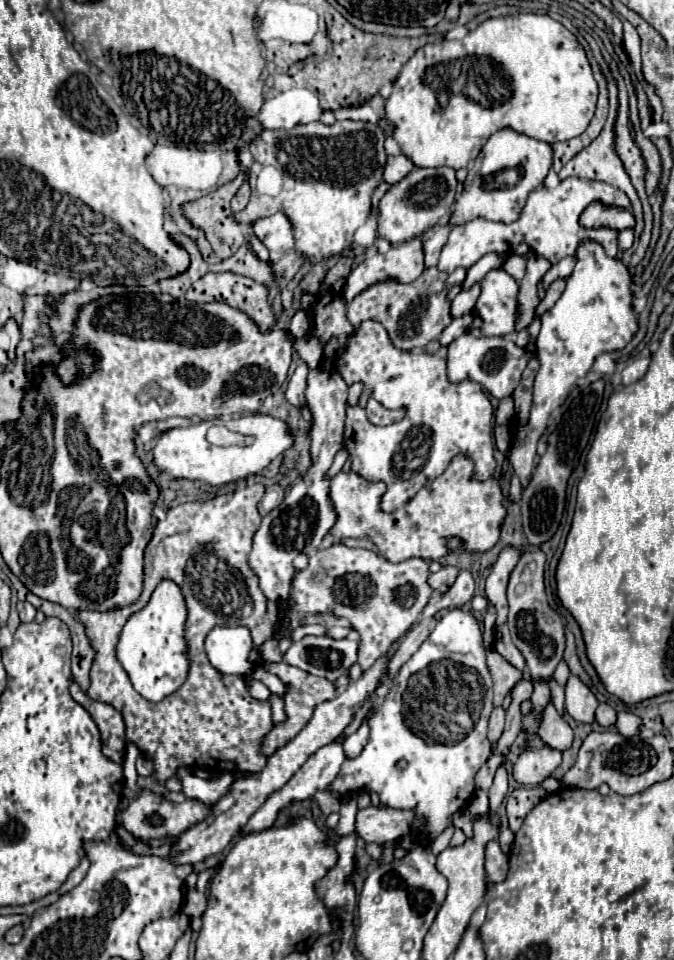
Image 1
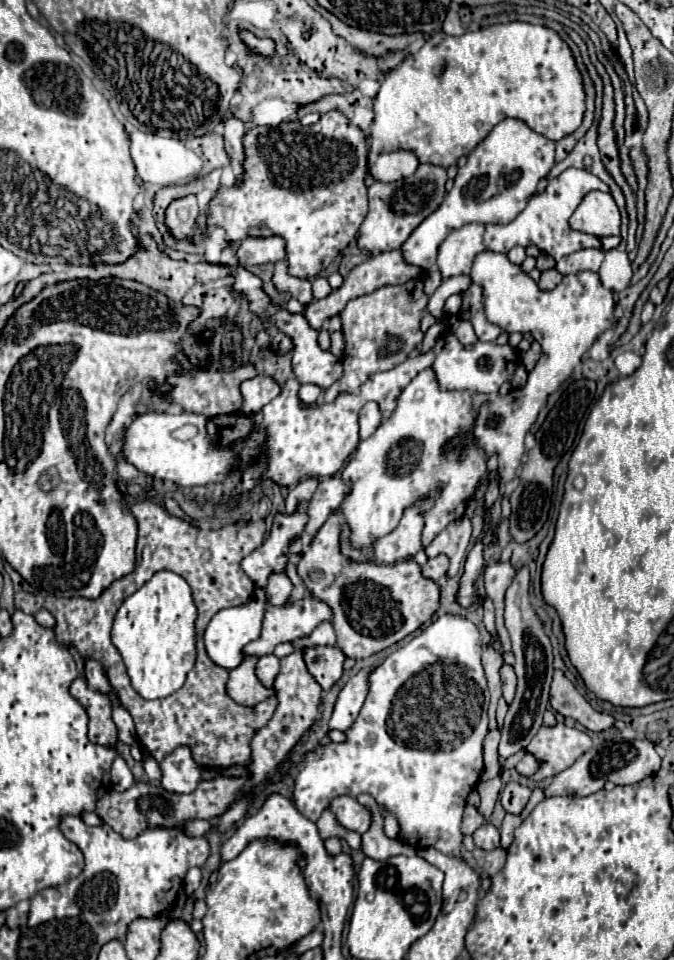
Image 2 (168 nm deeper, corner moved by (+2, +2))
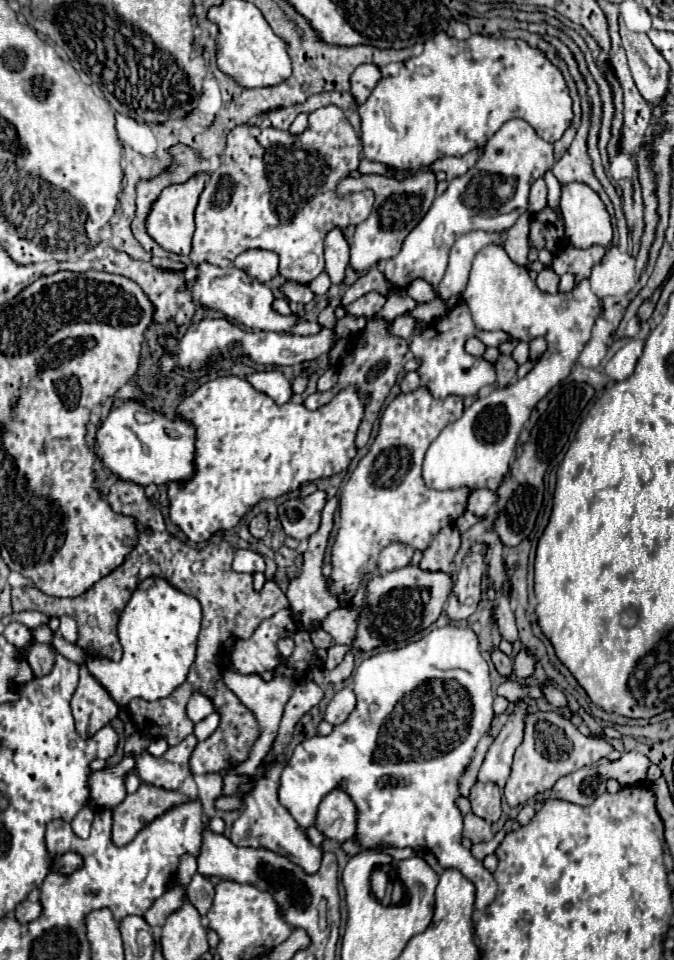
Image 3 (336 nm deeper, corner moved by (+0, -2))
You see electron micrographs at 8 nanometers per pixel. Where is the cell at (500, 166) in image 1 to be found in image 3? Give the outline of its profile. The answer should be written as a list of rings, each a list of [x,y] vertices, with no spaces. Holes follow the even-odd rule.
[[[508,120],[484,146],[484,154],[462,176],[448,184],[448,190],[438,196],[422,218],[422,222],[408,234],[398,256],[386,262],[384,276],[396,286],[406,288],[412,280],[422,278],[438,286],[446,272],[448,252],[454,240],[472,230],[504,232],[520,214],[528,210],[528,192],[534,180],[542,178],[554,166],[554,146],[542,140],[534,128],[524,120]]]

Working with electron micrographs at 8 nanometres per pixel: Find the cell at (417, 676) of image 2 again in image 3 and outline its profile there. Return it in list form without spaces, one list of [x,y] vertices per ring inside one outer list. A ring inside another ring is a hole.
[[[444,626],[444,628],[434,628],[430,634],[426,634],[424,638],[420,638],[418,642],[410,642],[406,644],[404,648],[398,648],[398,650],[392,650],[392,652],[382,652],[382,654],[376,654],[376,656],[370,656],[368,660],[364,660],[358,670],[356,670],[356,676],[354,676],[354,692],[358,696],[358,704],[356,704],[356,710],[348,716],[348,720],[344,724],[338,724],[334,726],[334,732],[328,734],[328,736],[314,736],[310,740],[304,740],[302,744],[296,746],[290,762],[286,764],[286,768],[282,770],[282,778],[280,778],[280,790],[278,790],[278,796],[280,796],[280,802],[288,808],[288,812],[292,814],[292,818],[302,826],[302,828],[308,828],[308,826],[314,826],[316,824],[316,808],[320,806],[320,800],[324,800],[324,796],[328,792],[332,792],[332,788],[340,788],[344,790],[352,802],[356,804],[356,810],[358,810],[358,826],[356,826],[356,842],[360,842],[362,846],[366,848],[376,848],[378,844],[386,842],[390,846],[396,846],[396,848],[420,848],[420,850],[430,850],[442,868],[456,868],[460,870],[470,882],[474,882],[476,886],[476,908],[478,910],[484,910],[496,896],[496,880],[494,876],[482,866],[480,860],[476,860],[470,850],[466,850],[462,846],[462,828],[464,828],[464,818],[456,806],[456,800],[460,798],[460,780],[466,772],[466,768],[472,764],[472,758],[474,758],[474,752],[476,752],[476,744],[478,740],[490,730],[490,724],[492,724],[492,718],[494,718],[494,712],[492,712],[492,700],[494,700],[494,692],[492,692],[492,686],[490,686],[490,676],[488,676],[488,664],[486,660],[482,658],[480,650],[478,650],[478,636],[472,628],[458,628],[458,626]]]

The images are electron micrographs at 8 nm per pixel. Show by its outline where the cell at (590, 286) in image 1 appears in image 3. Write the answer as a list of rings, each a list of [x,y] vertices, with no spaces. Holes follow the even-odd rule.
[[[490,244],[482,248],[470,270],[470,280],[462,292],[462,300],[472,310],[474,324],[480,330],[502,330],[516,340],[530,342],[542,336],[548,342],[548,350],[540,362],[522,378],[514,380],[506,388],[494,388],[488,396],[478,398],[460,420],[448,424],[442,434],[430,444],[424,458],[424,482],[434,490],[448,490],[470,486],[496,490],[504,476],[510,472],[510,462],[524,424],[528,422],[536,404],[562,382],[586,342],[590,340],[594,322],[602,316],[602,302],[588,288],[588,280],[580,280],[570,292],[548,294],[538,290],[536,282],[528,276],[526,266],[514,264],[502,246]]]

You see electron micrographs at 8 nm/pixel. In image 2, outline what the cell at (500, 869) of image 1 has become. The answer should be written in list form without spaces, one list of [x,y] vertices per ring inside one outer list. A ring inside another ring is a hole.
[[[484,822],[472,836],[474,836],[474,844],[478,848],[492,850],[492,848],[500,846],[500,834],[498,834],[498,830],[490,822]]]

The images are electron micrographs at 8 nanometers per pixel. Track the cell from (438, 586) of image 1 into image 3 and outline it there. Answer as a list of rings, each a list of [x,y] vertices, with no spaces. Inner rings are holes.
[[[456,526],[442,528],[430,546],[424,550],[424,558],[420,562],[422,570],[428,572],[448,572],[448,566],[452,564],[454,554],[460,548],[460,532]]]

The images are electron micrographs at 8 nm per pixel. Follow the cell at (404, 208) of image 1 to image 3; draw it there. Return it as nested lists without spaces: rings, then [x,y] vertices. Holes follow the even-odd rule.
[[[416,172],[412,178],[398,182],[394,178],[376,176],[376,174],[368,174],[360,178],[350,178],[350,176],[344,178],[338,184],[338,194],[342,194],[342,190],[364,190],[364,188],[370,188],[376,194],[372,214],[362,224],[356,226],[350,244],[350,266],[358,272],[366,272],[376,262],[396,256],[406,236],[412,232],[412,228],[416,228],[416,224],[426,216],[428,208],[436,200],[436,184],[438,182],[434,172]]]

